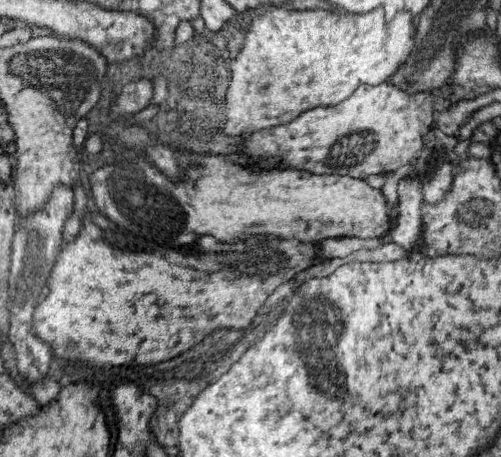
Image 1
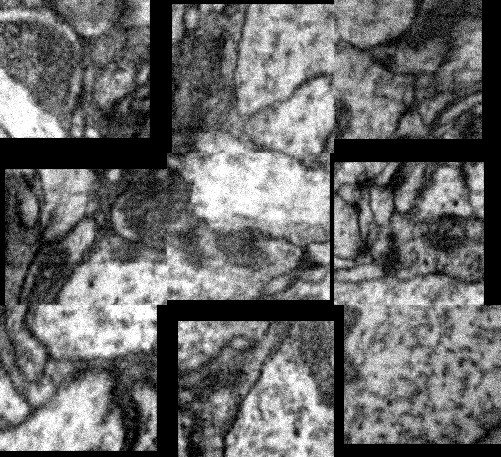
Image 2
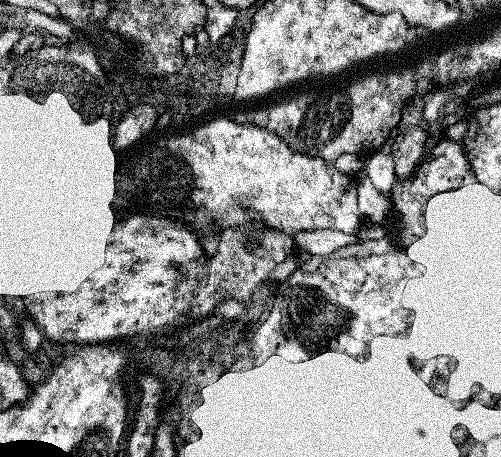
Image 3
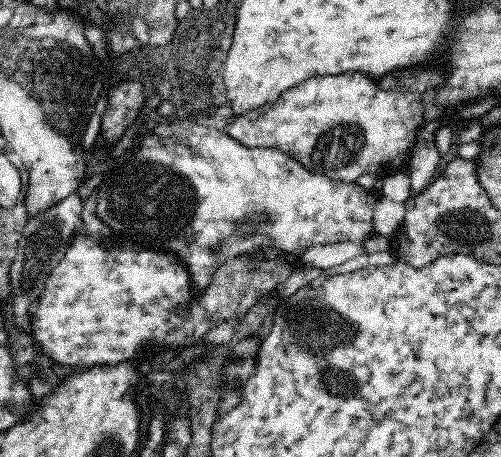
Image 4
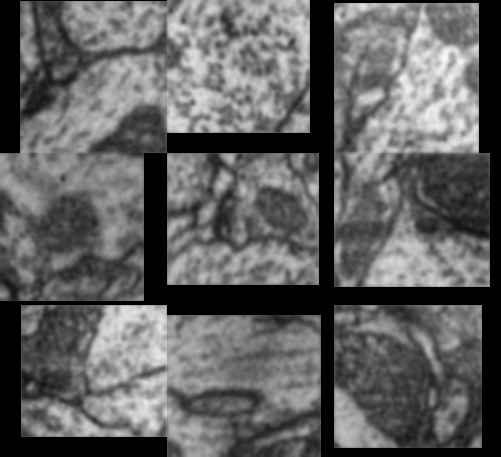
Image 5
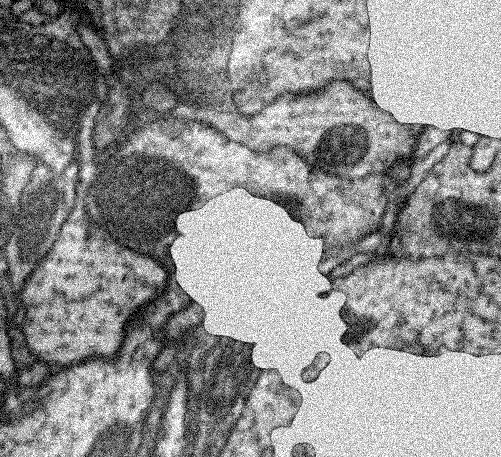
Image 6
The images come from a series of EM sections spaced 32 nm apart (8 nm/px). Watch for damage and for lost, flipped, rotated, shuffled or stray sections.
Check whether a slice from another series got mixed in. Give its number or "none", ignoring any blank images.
none

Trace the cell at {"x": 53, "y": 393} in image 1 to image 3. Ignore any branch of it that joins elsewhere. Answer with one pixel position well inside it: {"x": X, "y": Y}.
{"x": 37, "y": 369}

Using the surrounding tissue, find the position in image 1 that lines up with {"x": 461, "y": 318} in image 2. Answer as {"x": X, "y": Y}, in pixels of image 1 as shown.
{"x": 449, "y": 320}

